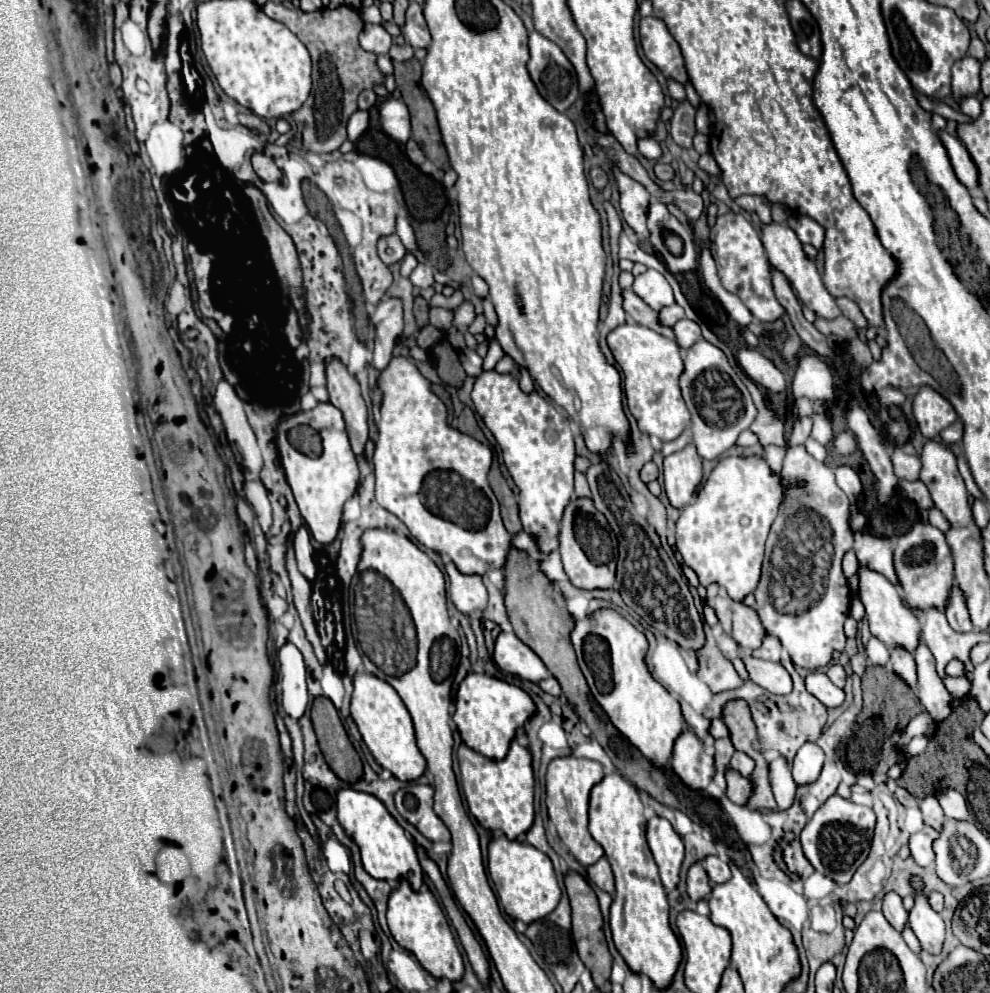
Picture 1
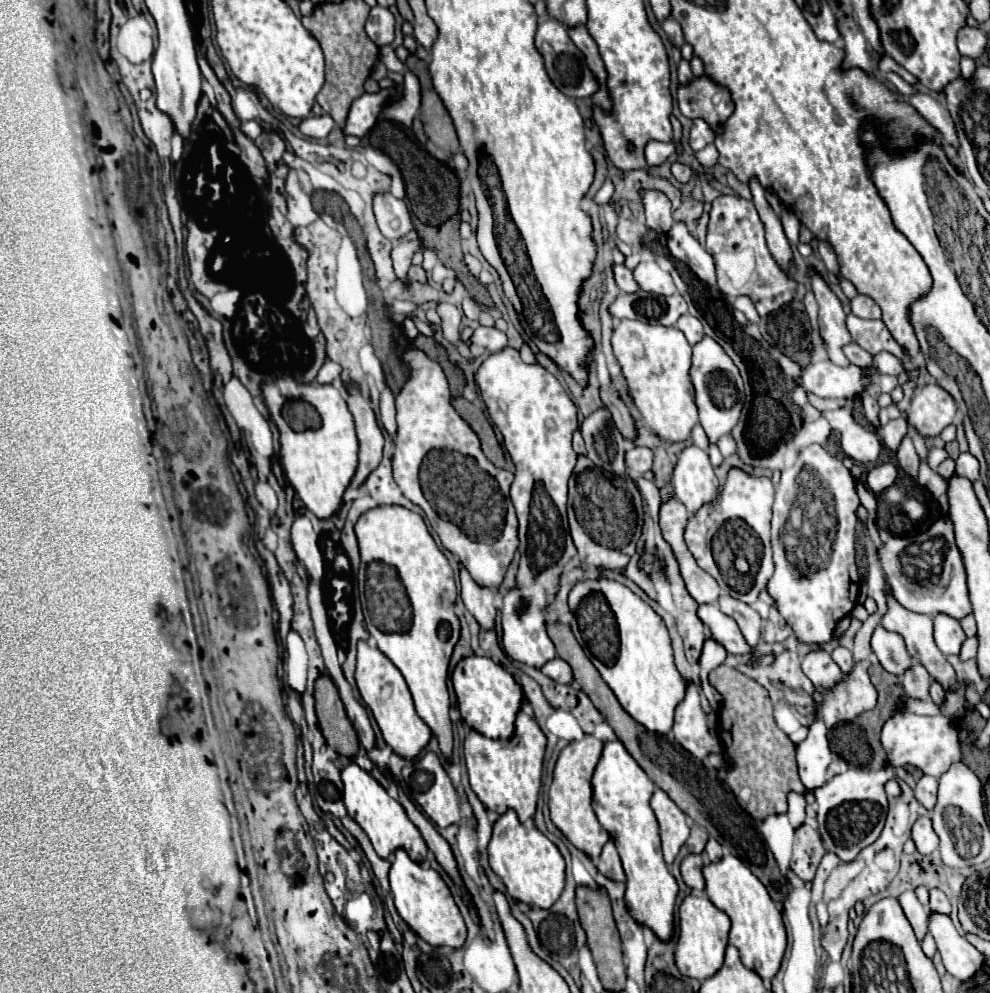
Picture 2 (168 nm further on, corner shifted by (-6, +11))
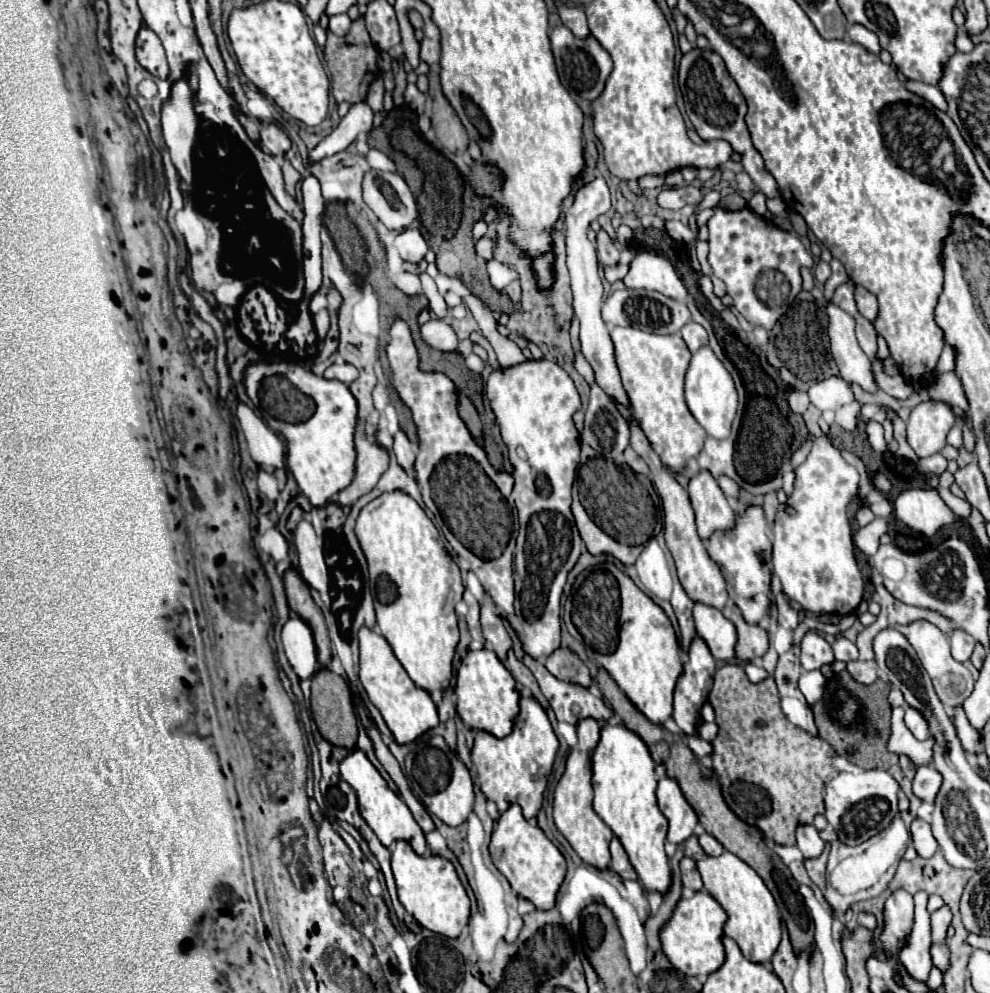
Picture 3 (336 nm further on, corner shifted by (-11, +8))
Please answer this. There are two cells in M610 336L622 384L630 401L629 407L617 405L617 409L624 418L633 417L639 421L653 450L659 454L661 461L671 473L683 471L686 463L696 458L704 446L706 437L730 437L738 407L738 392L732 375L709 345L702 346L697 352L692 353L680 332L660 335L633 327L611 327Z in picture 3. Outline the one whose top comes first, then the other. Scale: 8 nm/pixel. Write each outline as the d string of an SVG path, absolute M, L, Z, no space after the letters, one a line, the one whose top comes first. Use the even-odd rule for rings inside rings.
M617 326L611 327L610 336L622 384L630 401L629 407L617 405L617 409L624 418L633 417L639 421L653 450L671 473L683 471L686 463L696 458L708 437L689 411L684 397L684 381L692 352L680 332L660 335Z
M709 345L702 346L697 352L692 353L684 381L684 397L689 411L705 429L708 437L730 437L738 407L738 392L731 376Z

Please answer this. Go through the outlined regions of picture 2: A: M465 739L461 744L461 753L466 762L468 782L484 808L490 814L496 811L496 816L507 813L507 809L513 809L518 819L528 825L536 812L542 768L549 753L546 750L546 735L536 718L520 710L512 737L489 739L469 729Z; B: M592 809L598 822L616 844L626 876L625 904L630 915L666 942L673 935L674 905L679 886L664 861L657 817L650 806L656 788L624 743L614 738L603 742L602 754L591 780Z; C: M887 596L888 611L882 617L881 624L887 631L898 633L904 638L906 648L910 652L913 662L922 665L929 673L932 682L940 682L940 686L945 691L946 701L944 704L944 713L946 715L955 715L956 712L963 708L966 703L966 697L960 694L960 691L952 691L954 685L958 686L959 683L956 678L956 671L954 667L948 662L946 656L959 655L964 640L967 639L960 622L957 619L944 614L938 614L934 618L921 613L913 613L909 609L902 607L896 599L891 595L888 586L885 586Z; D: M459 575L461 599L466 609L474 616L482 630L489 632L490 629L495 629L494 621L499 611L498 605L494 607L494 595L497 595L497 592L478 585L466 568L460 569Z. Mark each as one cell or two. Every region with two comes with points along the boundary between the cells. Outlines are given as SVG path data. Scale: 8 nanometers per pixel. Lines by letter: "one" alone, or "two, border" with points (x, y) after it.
A: one
B: one
C: two, border (933, 618), (932, 634), (935, 644), (947, 655)
D: one

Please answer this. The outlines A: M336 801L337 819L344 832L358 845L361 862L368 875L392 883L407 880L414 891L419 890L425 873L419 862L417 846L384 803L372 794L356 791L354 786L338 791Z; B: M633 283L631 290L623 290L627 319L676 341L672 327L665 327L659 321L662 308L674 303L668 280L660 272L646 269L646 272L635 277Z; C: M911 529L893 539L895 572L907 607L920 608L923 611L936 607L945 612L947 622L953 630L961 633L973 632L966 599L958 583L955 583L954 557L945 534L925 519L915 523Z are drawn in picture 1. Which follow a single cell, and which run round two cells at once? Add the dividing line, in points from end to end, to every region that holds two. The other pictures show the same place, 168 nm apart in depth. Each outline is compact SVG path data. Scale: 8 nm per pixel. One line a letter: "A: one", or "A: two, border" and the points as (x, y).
A: one
B: two, border (632, 289), (654, 310), (659, 312)
C: two, border (955, 583), (949, 589), (948, 598), (943, 610)

